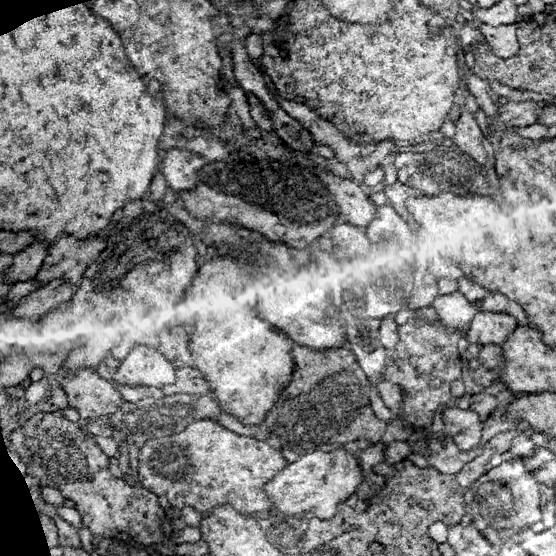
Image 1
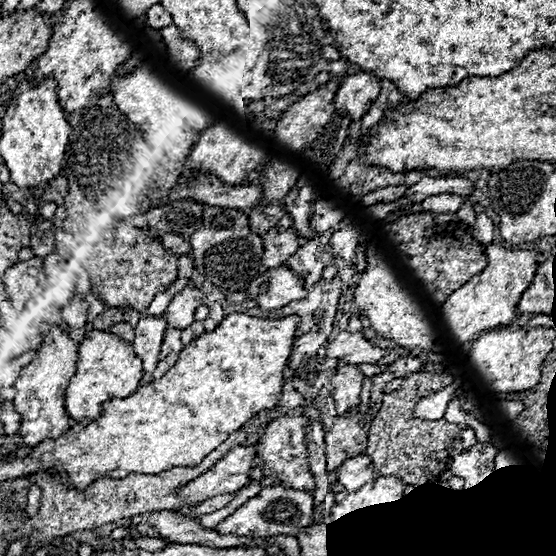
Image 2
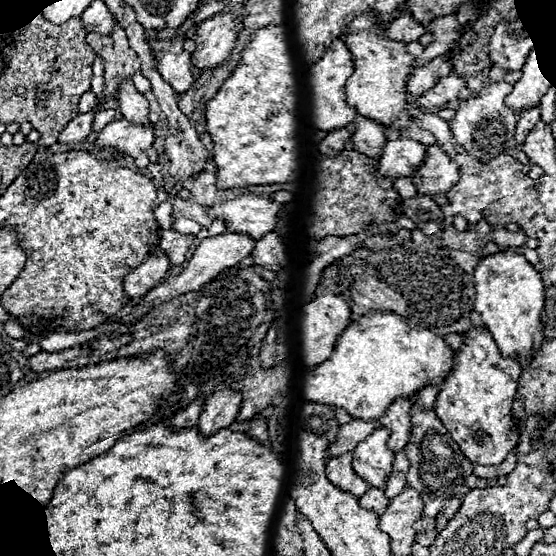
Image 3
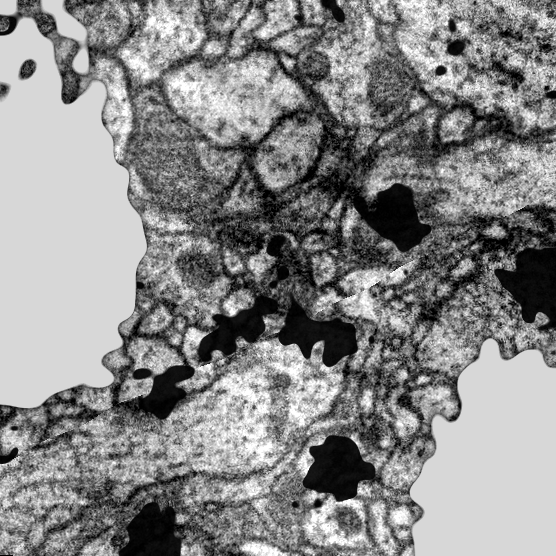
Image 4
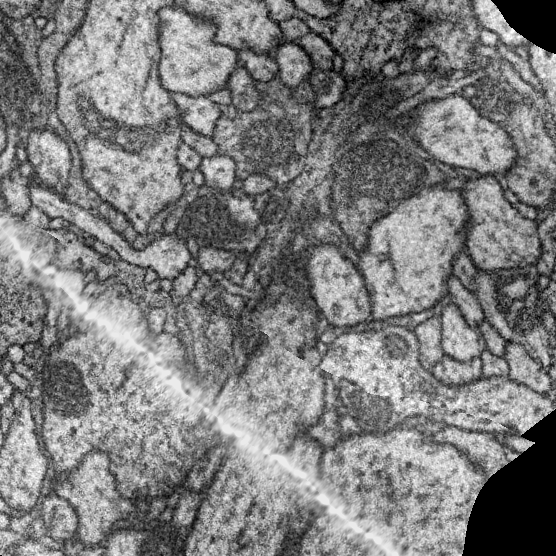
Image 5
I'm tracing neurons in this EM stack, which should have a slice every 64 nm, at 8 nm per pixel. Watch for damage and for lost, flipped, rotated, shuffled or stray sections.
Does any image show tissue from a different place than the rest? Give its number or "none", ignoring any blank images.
none

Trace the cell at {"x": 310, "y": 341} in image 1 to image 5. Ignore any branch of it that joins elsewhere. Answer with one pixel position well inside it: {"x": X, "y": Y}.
{"x": 338, "y": 291}

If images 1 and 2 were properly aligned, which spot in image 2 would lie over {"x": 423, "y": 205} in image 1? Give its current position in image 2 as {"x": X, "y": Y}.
{"x": 288, "y": 331}

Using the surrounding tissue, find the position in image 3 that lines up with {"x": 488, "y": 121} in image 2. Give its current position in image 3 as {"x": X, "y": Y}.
{"x": 40, "y": 431}

